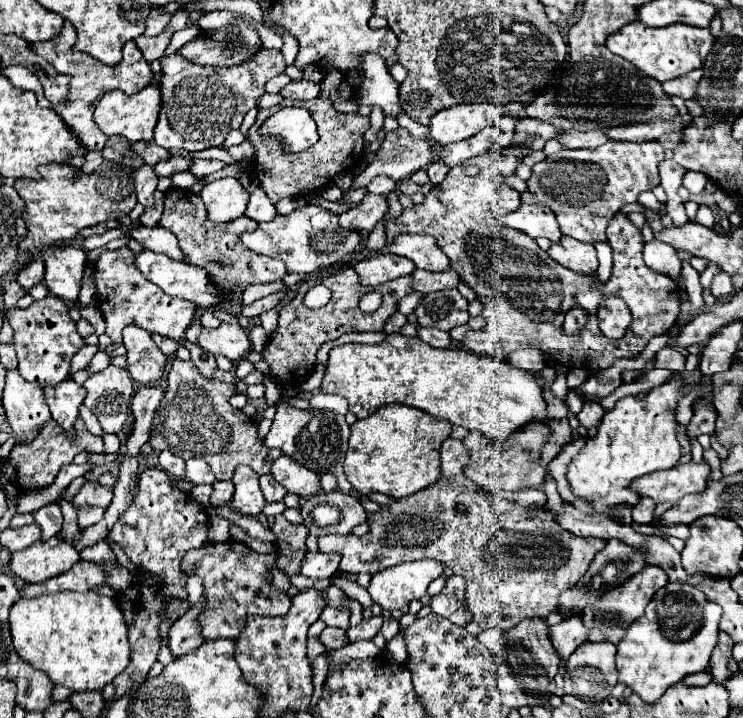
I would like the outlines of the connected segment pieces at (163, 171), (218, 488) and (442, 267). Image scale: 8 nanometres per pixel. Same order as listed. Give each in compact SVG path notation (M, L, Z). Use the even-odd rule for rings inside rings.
M171 156L171 158L163 160L163 162L159 162L153 170L155 170L157 176L171 176L171 174L175 174L175 172L183 172L183 170L187 170L189 164L191 164L191 160L187 160L187 158Z
M215 482L211 492L211 506L227 506L233 496L233 482Z
M401 234L395 238L395 242L383 252L393 252L399 256L409 258L419 270L427 272L445 272L449 270L449 258L441 252L437 242L431 236L419 236L419 234Z

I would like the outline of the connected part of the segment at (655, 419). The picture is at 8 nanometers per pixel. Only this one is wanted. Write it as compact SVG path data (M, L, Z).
M673 372L667 382L655 386L645 398L625 396L603 418L595 438L587 440L585 448L567 466L567 480L575 496L589 500L597 512L607 512L613 504L635 504L639 496L629 492L631 480L655 470L667 470L679 462L681 446L677 442L677 406L689 394L679 372Z

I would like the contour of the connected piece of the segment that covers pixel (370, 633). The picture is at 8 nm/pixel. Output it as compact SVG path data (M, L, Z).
M373 616L373 618L369 618L369 620L363 620L359 626L349 628L349 630L347 630L347 636L349 636L351 642L371 640L371 638L381 630L381 624L383 624L383 616Z

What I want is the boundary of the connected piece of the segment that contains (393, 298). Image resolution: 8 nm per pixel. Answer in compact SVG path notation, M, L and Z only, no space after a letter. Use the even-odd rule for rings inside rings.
M351 266L341 268L339 272L335 272L335 274L331 274L331 276L319 276L319 278L309 278L309 280L301 282L299 288L297 288L295 298L293 298L291 302L287 302L287 304L279 310L279 328L277 328L277 332L269 338L269 342L267 342L265 350L263 350L265 362L271 366L271 372L269 372L269 374L271 374L279 384L301 384L301 382L305 380L305 376L311 374L311 368L315 366L315 354L317 354L317 350L319 350L319 346L321 346L323 342L335 340L335 338L339 338L341 334L355 332L355 330L357 330L357 332L377 332L377 330L383 330L385 322L397 312L399 300L401 300L403 296L407 296L407 294L413 292L413 276L403 276L403 278L385 282L385 284L381 284L381 286L369 286L369 288L363 288L363 286L361 286L361 282L359 282L359 278L357 278L357 272L355 272ZM315 284L325 284L325 286L331 290L331 300L329 300L329 304L325 304L323 308L311 310L311 308L307 308L307 306L303 304L303 296L305 296L307 290L313 288ZM369 288L383 294L383 304L381 304L381 308L379 308L377 312L373 312L373 314L365 314L365 312L361 312L359 306L357 306L359 296L361 296L365 290L369 290Z

